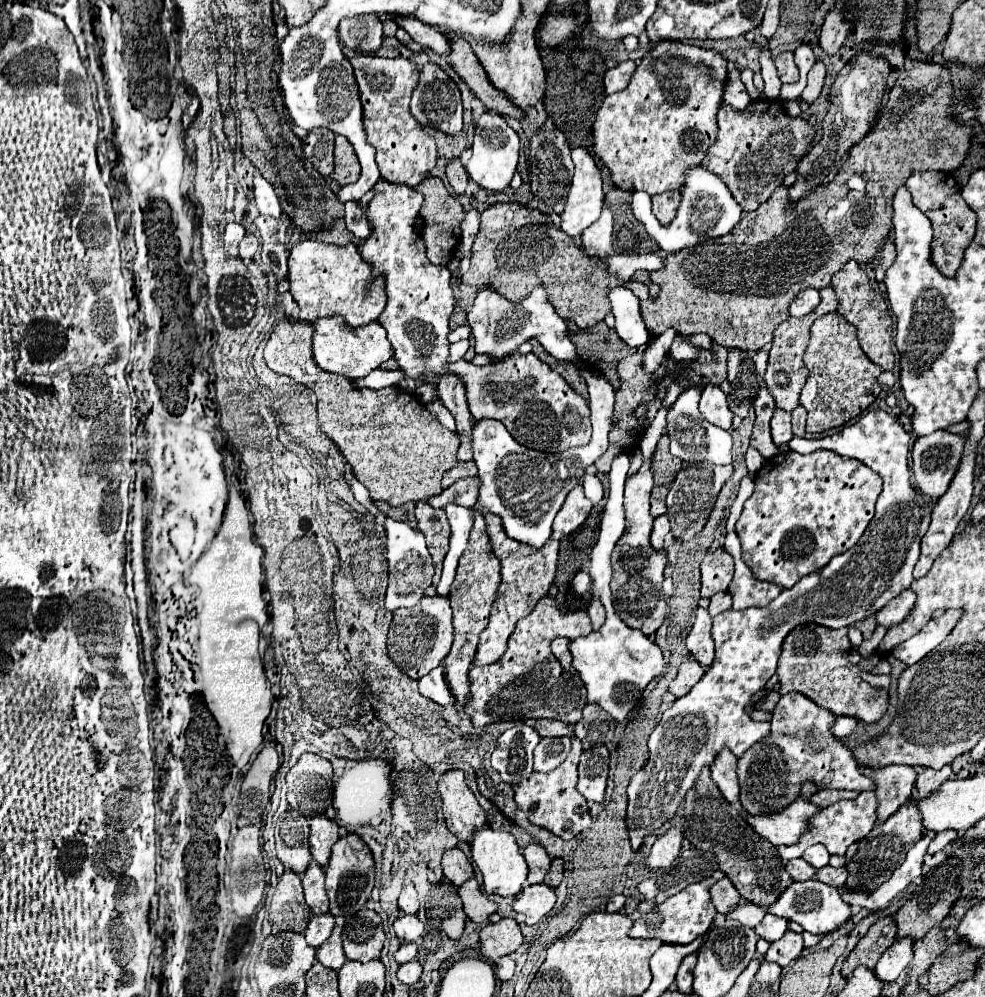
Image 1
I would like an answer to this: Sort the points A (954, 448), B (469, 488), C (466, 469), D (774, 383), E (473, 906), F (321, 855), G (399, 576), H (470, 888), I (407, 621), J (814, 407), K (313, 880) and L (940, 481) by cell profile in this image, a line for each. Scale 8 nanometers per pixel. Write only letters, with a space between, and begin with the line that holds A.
A L
B
C
D
E H
F
G
I
J
K

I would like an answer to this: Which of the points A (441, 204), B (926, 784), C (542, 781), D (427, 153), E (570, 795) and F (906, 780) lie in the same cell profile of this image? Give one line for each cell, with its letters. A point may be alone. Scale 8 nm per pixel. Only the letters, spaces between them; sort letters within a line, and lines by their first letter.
A
B
C E
D
F

